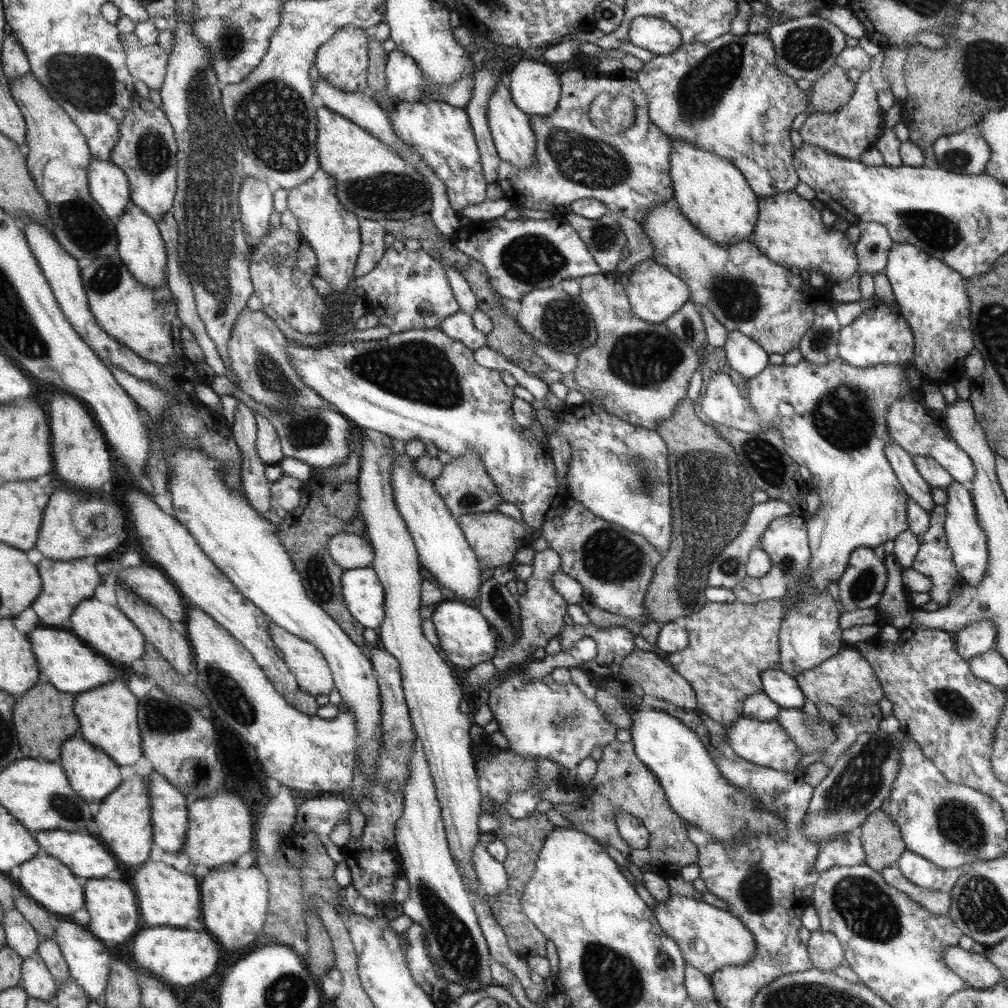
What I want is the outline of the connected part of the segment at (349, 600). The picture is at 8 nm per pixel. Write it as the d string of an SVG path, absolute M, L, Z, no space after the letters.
M372 567L345 570L341 593L350 614L366 629L377 630L386 616L386 592Z

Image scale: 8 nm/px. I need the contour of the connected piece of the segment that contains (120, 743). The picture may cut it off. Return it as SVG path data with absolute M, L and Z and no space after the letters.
M120 678L91 691L77 693L74 711L80 721L81 737L96 745L96 748L103 749L120 765L138 766L143 758L143 737L138 717L139 703L140 699L130 692Z

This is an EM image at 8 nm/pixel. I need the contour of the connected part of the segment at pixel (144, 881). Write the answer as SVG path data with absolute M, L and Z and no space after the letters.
M147 860L132 876L132 888L140 892L140 908L144 908L144 922L148 926L176 926L184 928L190 920L200 918L200 890L198 880L190 874L182 874L164 862Z

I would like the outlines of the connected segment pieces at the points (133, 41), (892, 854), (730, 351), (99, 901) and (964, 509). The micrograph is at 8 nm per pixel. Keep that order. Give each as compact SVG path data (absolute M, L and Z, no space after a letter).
M133 32L120 36L127 52L127 68L131 76L146 84L148 89L158 91L167 75L168 54L158 44L152 47L142 45Z
M881 809L874 811L858 828L865 852L865 864L876 872L896 864L907 845L899 825Z
M729 330L723 349L728 364L745 379L757 377L768 364L770 354L741 332Z
M87 880L84 883L85 904L90 915L90 922L87 928L94 933L96 937L104 942L124 942L128 938L132 938L138 932L138 924L140 924L140 908L136 906L136 894L134 890L122 882L122 880Z
M952 482L951 487L945 490L948 494L948 500L943 505L946 509L945 538L952 552L954 565L958 568L964 582L977 585L988 570L988 556L990 555L988 555L986 533L978 525L978 516L976 509L974 509L969 485Z

